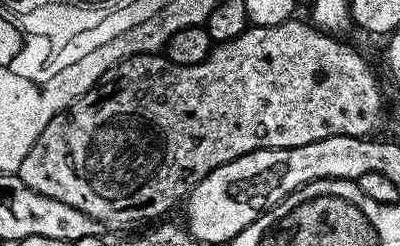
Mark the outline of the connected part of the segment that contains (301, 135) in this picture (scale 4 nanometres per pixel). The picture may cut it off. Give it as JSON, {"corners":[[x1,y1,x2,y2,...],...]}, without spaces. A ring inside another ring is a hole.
{"corners":[[291,19,280,23,279,25,255,25,251,24,240,35,236,35,236,39,228,39,227,41,220,41,215,44,214,48,210,50,208,59,204,59,204,63,196,63,195,65,177,65,166,58,165,55,158,53,137,53,134,57,124,59,120,63,113,65,102,78,98,80,94,86,91,87,83,95,77,97,71,105,64,111,60,111,52,119,52,123,48,123,48,127,44,127,44,131,40,131,40,139,36,139,36,143,32,143,32,147,28,151,28,155,24,155,24,163,20,163,17,174,25,185,32,187,32,191,36,191,40,195,46,195,48,199,58,199,60,203,68,203,68,207,74,207,76,211,82,211,84,215,88,215,92,219,96,219,103,225,103,227,110,227,110,225,134,225,137,221,150,221,155,219,162,219,166,212,173,207,174,204,185,202,186,198,190,196,196,186,199,185,212,171,216,171,216,167,220,167,224,163,232,163,232,159,240,159,240,155,248,155,257,149,287,149,288,147,304,147,304,143,316,143,316,139,328,139,332,135,352,135,353,137,374,137,377,134,377,129,382,125,382,89,378,86,378,81,374,78,374,69,357,53,354,49,349,49,348,46,342,42,337,36,324,33,321,29,315,27,313,24,307,23,305,20]]}

